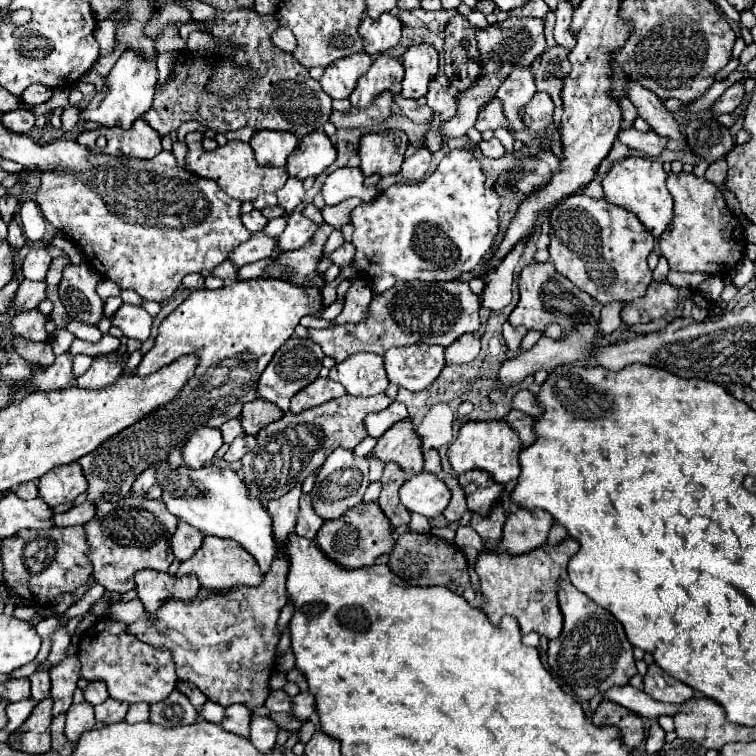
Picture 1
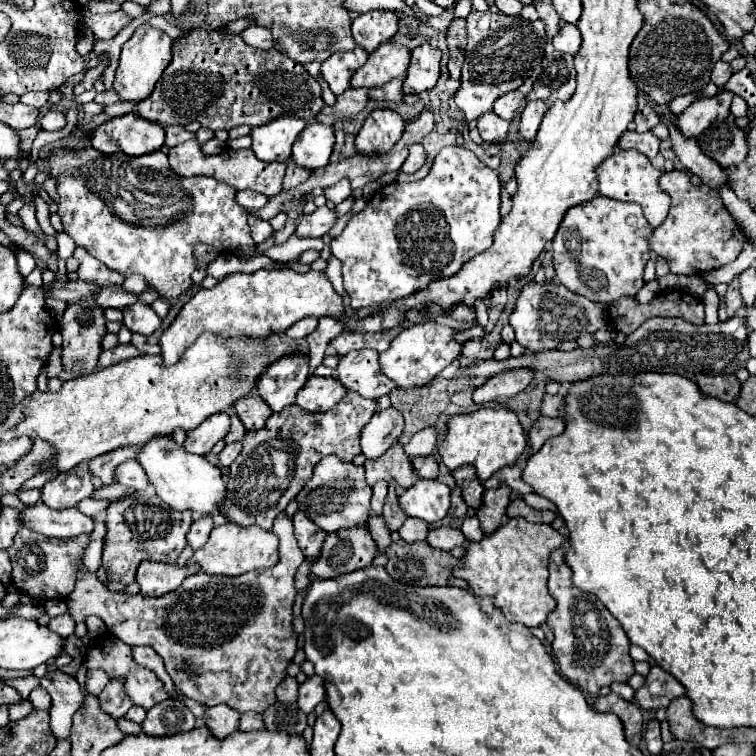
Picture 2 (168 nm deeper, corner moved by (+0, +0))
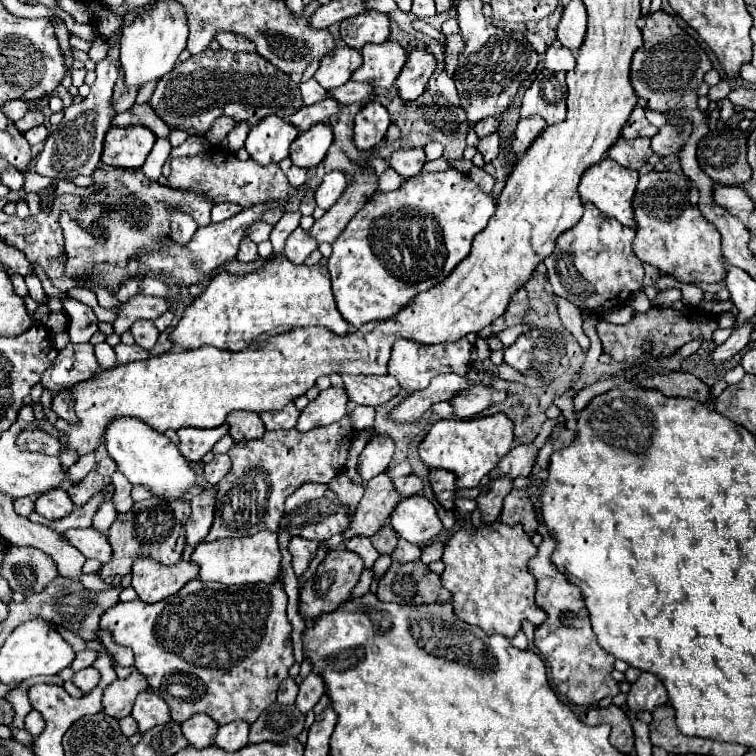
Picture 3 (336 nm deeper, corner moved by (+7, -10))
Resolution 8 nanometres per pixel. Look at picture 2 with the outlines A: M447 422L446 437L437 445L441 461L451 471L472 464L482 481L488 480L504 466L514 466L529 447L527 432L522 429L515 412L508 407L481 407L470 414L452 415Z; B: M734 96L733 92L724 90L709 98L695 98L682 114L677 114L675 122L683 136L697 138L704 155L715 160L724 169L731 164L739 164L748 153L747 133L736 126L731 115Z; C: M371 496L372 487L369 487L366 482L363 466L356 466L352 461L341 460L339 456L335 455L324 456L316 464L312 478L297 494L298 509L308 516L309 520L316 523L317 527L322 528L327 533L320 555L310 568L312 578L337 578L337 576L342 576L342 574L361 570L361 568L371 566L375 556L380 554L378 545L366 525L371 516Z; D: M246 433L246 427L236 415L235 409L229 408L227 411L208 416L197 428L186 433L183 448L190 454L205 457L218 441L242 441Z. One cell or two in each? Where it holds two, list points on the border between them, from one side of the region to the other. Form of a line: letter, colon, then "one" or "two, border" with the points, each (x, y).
A: one
B: two, border (731, 118), (725, 122), (713, 124), (696, 137)
C: two, border (365, 524), (341, 527), (336, 531), (329, 531), (327, 533)
D: two, border (227, 411), (230, 426), (224, 439)

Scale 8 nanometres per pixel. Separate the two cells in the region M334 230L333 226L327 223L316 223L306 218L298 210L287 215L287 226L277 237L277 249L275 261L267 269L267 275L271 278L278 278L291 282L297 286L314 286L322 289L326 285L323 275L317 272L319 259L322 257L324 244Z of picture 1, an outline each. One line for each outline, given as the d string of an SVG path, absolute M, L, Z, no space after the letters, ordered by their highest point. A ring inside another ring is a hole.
M298 210L287 215L287 226L277 237L277 249L281 251L294 251L310 242L319 228L319 223L306 218L302 212Z
M321 223L315 235L304 247L294 251L276 252L275 261L268 267L266 274L297 286L314 286L322 289L326 281L316 269L322 257L324 244L333 230L330 224Z

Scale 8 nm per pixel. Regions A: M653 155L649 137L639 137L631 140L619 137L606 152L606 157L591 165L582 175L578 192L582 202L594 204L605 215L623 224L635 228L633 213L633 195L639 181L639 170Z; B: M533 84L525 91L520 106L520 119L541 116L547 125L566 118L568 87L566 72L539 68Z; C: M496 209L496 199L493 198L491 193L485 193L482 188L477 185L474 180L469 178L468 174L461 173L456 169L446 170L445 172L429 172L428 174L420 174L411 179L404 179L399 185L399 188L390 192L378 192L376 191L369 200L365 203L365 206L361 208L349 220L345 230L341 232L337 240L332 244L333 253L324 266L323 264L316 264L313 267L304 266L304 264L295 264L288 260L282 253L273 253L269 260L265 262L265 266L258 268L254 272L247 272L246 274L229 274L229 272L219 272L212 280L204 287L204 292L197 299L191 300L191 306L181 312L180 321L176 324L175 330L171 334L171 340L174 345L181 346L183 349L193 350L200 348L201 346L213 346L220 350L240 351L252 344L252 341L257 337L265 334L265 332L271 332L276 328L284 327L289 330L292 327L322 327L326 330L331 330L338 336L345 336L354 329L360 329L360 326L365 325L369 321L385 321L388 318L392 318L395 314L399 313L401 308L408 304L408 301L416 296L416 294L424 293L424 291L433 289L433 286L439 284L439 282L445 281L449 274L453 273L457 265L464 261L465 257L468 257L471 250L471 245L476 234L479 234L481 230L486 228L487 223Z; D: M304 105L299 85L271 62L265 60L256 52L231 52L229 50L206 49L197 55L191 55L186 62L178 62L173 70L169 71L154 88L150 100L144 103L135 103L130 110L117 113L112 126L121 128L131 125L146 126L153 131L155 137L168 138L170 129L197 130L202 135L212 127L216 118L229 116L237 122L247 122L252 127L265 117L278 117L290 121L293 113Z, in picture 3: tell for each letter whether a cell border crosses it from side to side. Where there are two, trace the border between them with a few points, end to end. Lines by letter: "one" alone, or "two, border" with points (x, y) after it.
A: two, border (606, 157), (610, 157), (618, 163), (638, 171)
B: one
C: two, border (326, 266), (337, 311), (353, 329)
D: two, border (149, 101), (153, 111), (169, 129)

